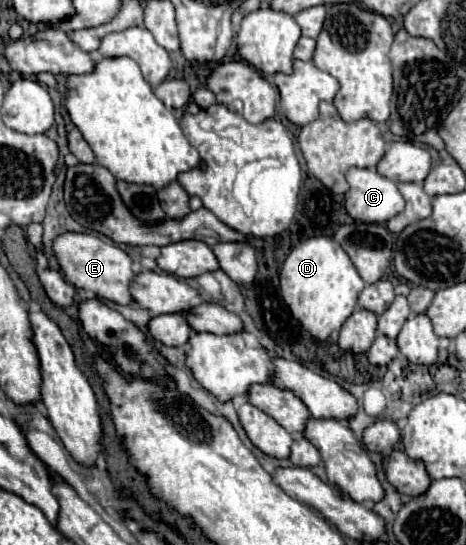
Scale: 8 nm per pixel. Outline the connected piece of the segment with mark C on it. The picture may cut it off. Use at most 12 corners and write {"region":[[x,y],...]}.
{"region":[[350,167],[346,211],[386,223],[404,209],[394,181]]}

